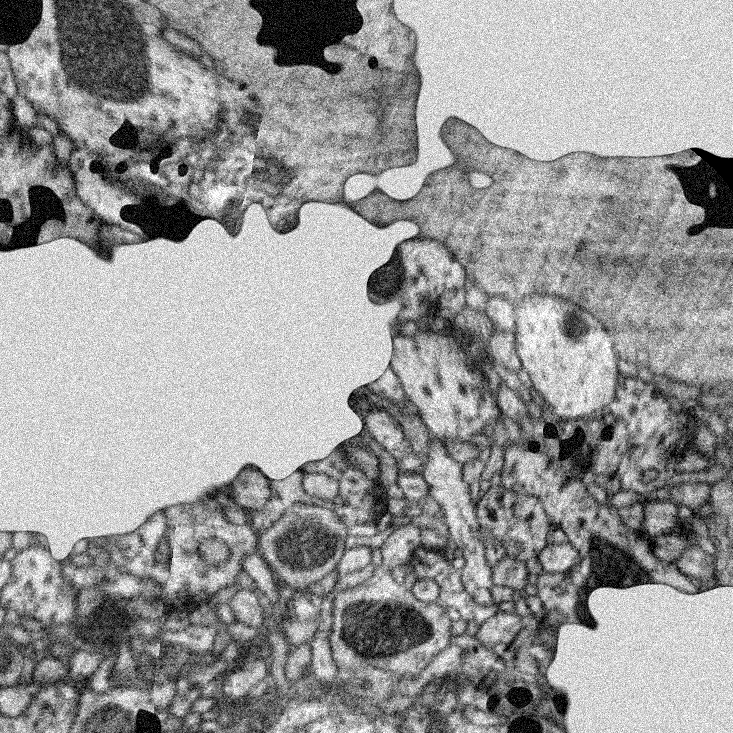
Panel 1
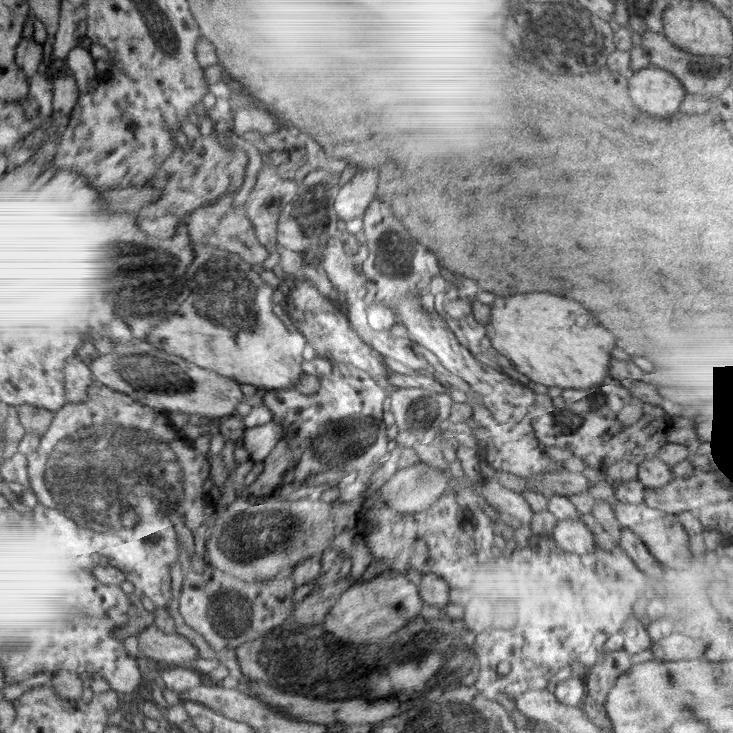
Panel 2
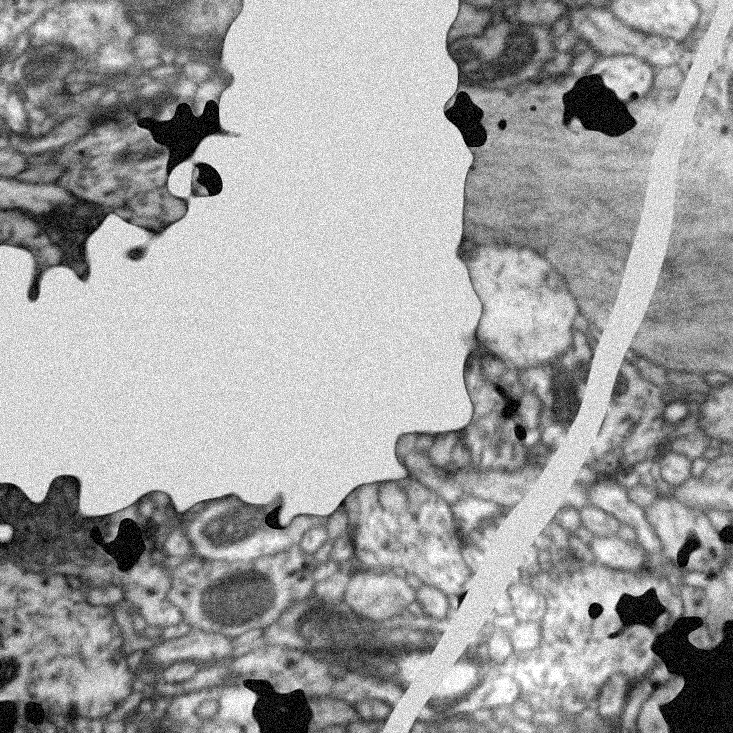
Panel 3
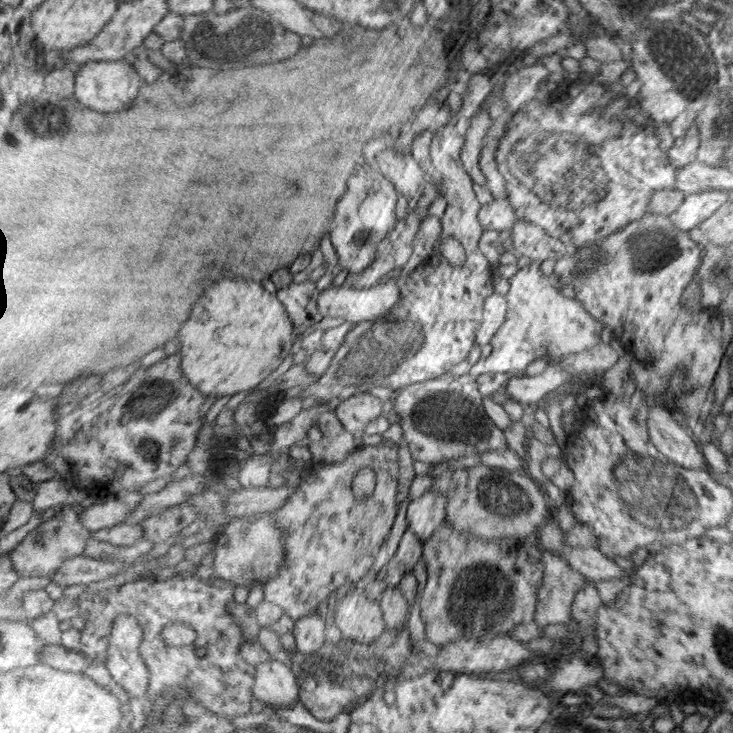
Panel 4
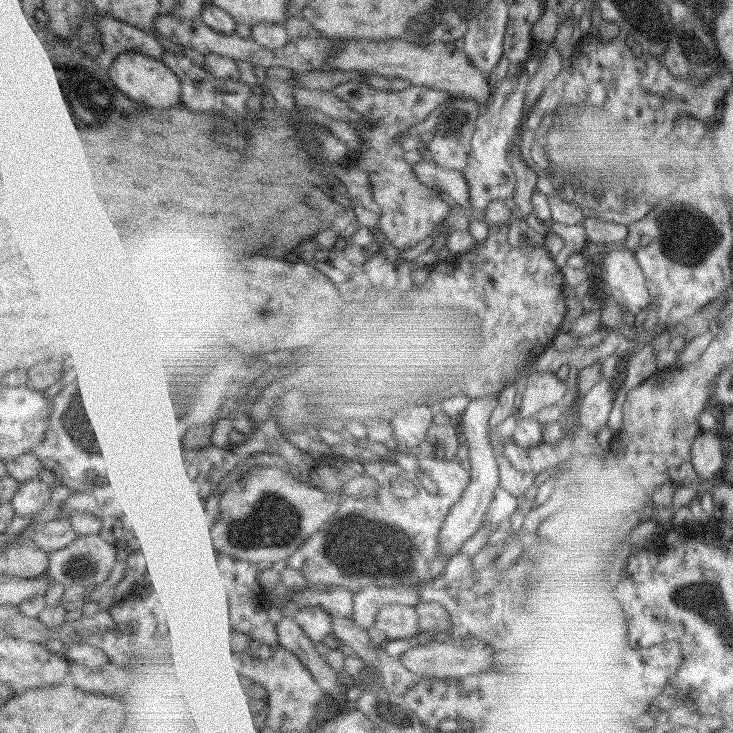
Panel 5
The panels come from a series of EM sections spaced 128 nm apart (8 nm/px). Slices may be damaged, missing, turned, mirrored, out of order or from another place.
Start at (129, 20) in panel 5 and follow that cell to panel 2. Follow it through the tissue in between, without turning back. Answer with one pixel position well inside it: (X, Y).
(694, 27)

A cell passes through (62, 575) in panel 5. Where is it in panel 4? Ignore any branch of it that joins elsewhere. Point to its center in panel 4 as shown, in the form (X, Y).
(97, 550)

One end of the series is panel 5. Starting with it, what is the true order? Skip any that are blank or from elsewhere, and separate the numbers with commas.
5, 4, 3, 2, 1

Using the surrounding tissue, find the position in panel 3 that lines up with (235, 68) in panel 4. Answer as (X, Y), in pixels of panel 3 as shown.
(481, 88)

